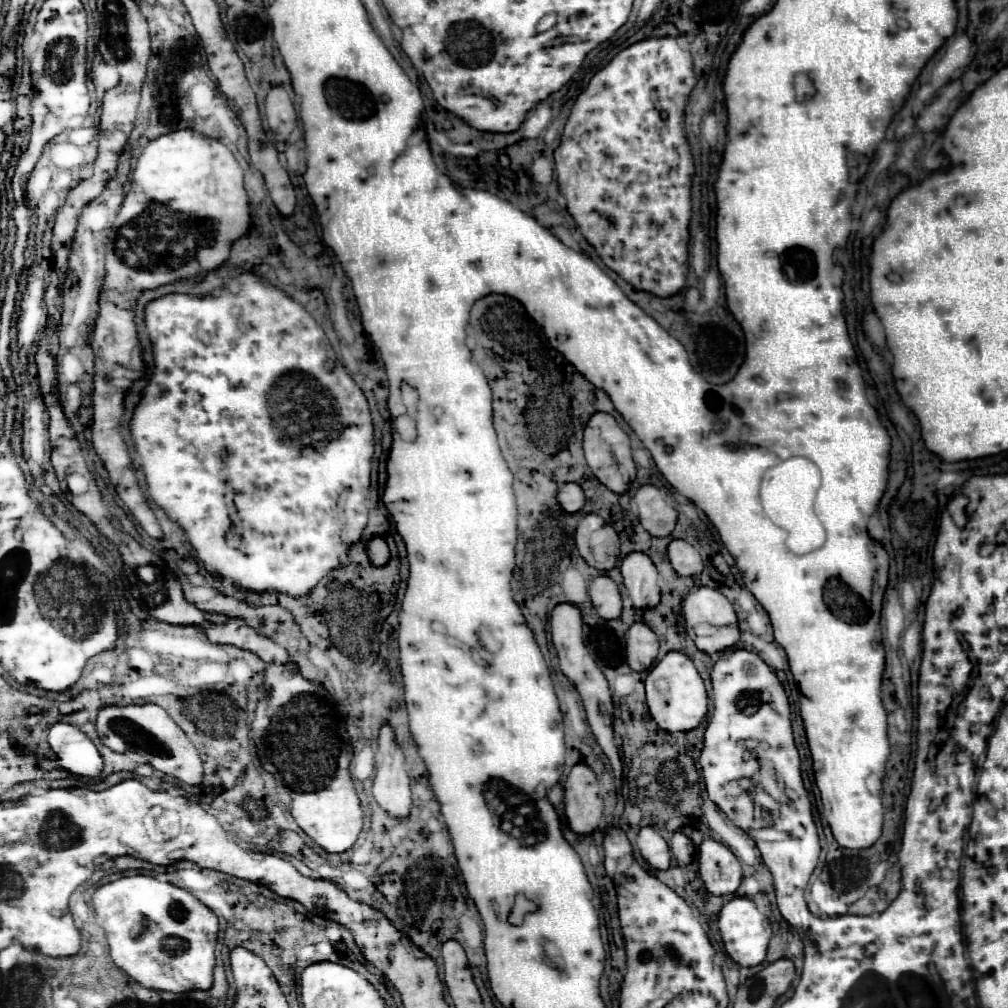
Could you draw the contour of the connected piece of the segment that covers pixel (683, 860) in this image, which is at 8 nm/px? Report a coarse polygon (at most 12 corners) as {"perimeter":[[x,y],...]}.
{"perimeter":[[684,833],[672,835],[672,853],[680,865],[692,863],[696,847]]}

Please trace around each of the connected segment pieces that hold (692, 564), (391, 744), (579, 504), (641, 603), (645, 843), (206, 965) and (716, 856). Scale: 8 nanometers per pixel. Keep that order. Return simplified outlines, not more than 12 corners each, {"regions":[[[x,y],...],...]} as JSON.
{"regions":[[[682,539],[670,541],[668,557],[678,575],[704,569],[700,553]],[[380,727],[372,797],[394,817],[412,809],[394,729]],[[566,483],[558,493],[564,511],[580,511],[586,503],[578,483]],[[646,553],[620,565],[636,607],[660,603],[658,571]],[[654,827],[638,833],[640,855],[654,869],[670,867],[670,849]],[[150,875],[98,887],[114,963],[172,993],[212,987],[218,917]],[[700,845],[700,877],[712,895],[732,895],[742,867],[726,845]]]}

